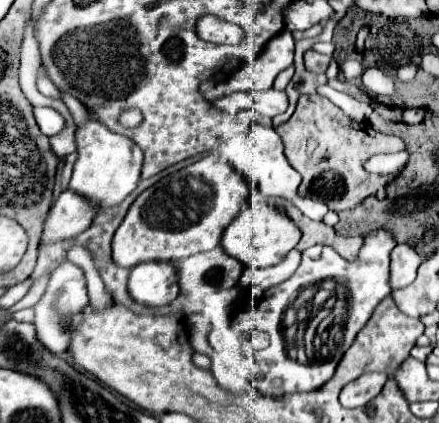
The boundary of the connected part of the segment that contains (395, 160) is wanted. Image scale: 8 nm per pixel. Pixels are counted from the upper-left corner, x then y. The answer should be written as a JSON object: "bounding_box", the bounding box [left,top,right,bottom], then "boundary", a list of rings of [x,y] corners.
{"bounding_box":[370,152,408,174],"boundary":[[[398,152],[398,154],[378,154],[372,158],[370,162],[370,170],[372,174],[394,174],[398,170],[404,168],[408,160],[408,152]]]}

